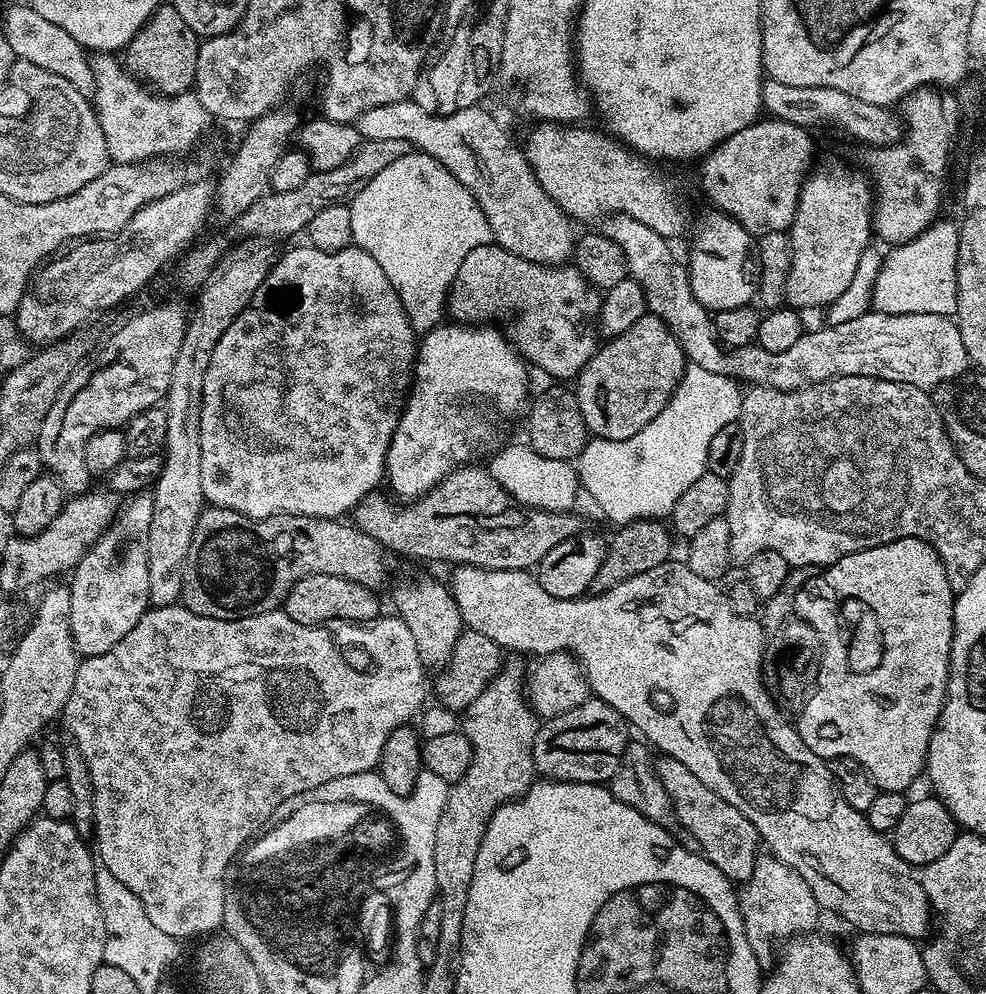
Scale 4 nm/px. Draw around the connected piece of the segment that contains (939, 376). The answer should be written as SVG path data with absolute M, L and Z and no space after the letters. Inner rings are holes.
M610 216L603 221L602 234L620 246L628 276L638 282L651 315L662 318L678 338L688 364L697 364L712 374L732 377L757 388L798 390L839 376L869 376L886 382L909 384L933 390L947 380L956 380L969 371L968 351L955 319L942 314L906 313L889 316L869 310L850 322L828 324L817 332L805 331L794 346L782 354L770 354L759 346L725 348L716 338L712 316L694 298L687 267L672 253L673 245L658 230L642 226L638 218Z

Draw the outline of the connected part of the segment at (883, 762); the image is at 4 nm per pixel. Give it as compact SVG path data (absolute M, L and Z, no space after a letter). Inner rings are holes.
M902 538L901 540L895 540L894 542L886 542L882 546L874 546L873 548L867 548L866 550L858 550L854 554L846 554L846 558L842 558L838 562L827 565L819 573L818 579L815 581L816 584L816 596L812 596L811 583L804 584L800 587L800 593L796 595L796 606L794 609L795 615L799 619L805 620L810 626L814 626L814 630L818 630L818 638L822 638L822 646L824 647L824 653L822 654L822 662L827 668L827 671L836 672L836 696L824 696L823 687L817 686L817 688L812 691L812 695L809 696L808 701L802 705L799 709L800 712L800 724L798 723L799 734L804 739L804 744L809 748L814 754L818 754L825 761L831 762L839 758L840 756L849 756L854 758L854 762L859 764L868 771L870 778L875 782L877 789L881 792L903 792L907 793L909 791L908 787L915 782L916 779L921 779L922 773L925 771L928 762L928 747L930 746L930 738L932 737L932 732L936 728L936 723L940 717L940 712L944 708L944 697L948 695L948 671L950 670L950 650L952 649L952 635L954 634L954 606L956 605L956 598L950 586L950 578L946 578L946 566L942 566L942 558L938 558L936 551L929 546L926 542L922 542L918 538ZM864 636L872 636L872 641L869 642ZM852 644L852 648L856 651L856 660L860 665L851 664L848 661L848 647Z

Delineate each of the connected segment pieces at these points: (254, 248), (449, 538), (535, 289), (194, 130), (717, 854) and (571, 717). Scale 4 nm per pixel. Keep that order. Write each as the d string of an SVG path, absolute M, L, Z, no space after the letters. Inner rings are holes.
M267 243L241 244L244 244L241 248L233 252L231 249L233 260L221 263L213 272L212 279L199 289L196 313L187 317L182 346L178 346L178 358L174 358L174 374L170 374L170 386L162 401L166 414L166 438L162 449L164 465L150 494L154 514L150 520L148 539L148 603L157 608L180 600L184 563L198 526L198 518L206 507L202 490L202 386L206 382L210 354L214 354L218 338L226 334L234 318L238 318L238 314L242 314L252 301L274 263L274 255Z
M476 467L456 469L441 484L407 506L397 506L387 495L383 496L383 491L369 492L352 509L351 519L357 528L374 538L389 553L413 556L416 560L445 560L448 566L469 564L490 570L535 569L540 560L546 558L546 554L554 550L554 546L558 546L558 542L566 542L566 538L579 536L585 531L586 520L573 511L543 512L540 508L525 508L512 499L507 490L492 477L491 471L484 469L483 472Z
M498 243L478 246L470 250L454 274L454 282L448 291L446 312L457 324L484 326L513 316L510 339L517 352L533 369L541 368L556 382L572 382L595 354L598 347L598 317L601 293L575 266L549 266L518 258Z
M96 54L91 57L95 76L94 107L98 122L102 126L102 134L106 138L109 157L117 164L139 164L142 160L180 158L191 153L205 139L204 131L210 123L206 106L202 106L195 91L189 90L177 96L157 94L150 90L149 85L129 74L125 65L121 61L119 64L116 59L112 54Z
M661 755L655 761L655 765L662 786L666 786L666 794L670 794L672 799L677 825L684 832L694 834L694 838L698 838L700 852L711 864L718 866L718 870L722 870L722 874L726 874L728 880L733 882L748 880L761 851L759 848L762 848L760 835L750 822L750 818L746 818L742 810L730 806L726 798L718 798L718 794L710 790L710 786L698 782L698 777L690 774L690 770L682 766L682 762Z
M589 698L582 706L545 719L536 729L534 762L537 773L550 780L575 784L604 784L611 781L630 739L630 728L606 702Z

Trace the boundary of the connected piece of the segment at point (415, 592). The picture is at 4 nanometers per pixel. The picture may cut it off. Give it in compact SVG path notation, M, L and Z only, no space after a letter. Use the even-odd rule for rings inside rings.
M408 584L392 592L398 618L412 632L418 649L418 658L425 669L439 670L448 663L461 632L465 631L464 619L452 600L451 591L440 584Z

